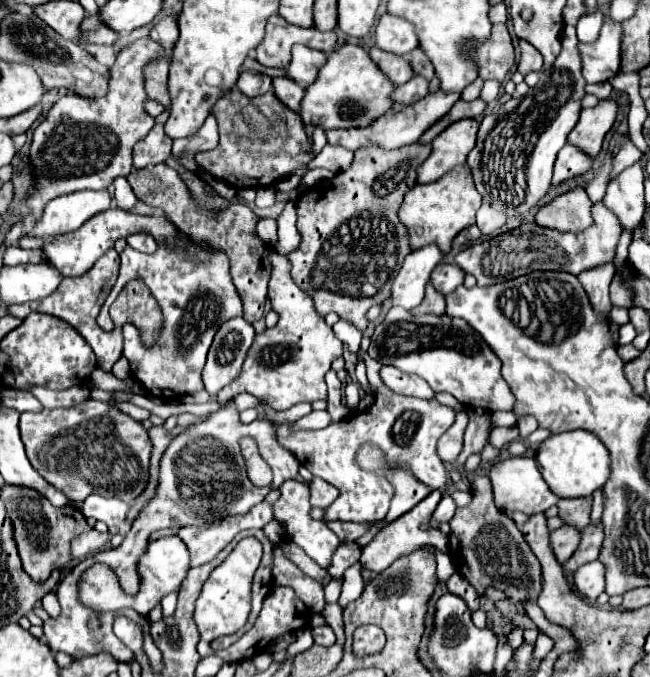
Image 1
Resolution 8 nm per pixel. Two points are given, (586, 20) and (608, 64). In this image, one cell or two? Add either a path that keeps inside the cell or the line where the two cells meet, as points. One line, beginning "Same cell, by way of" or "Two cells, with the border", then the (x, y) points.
Two cells, with the border (580, 43), (592, 44), (593, 42), (596, 42), (599, 39), (599, 34), (604, 22), (604, 17), (606, 15)

